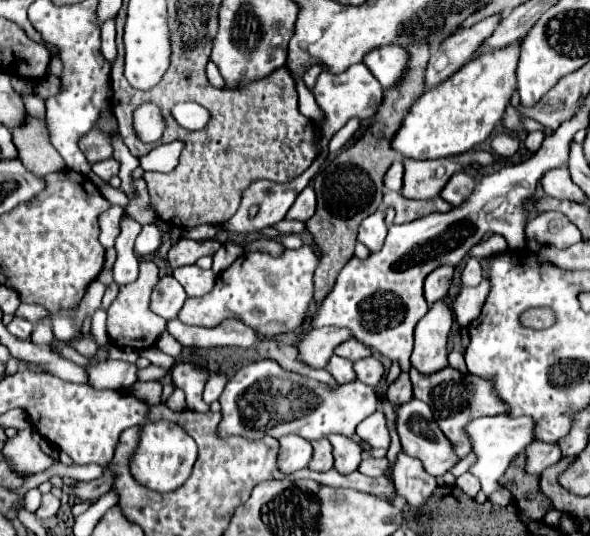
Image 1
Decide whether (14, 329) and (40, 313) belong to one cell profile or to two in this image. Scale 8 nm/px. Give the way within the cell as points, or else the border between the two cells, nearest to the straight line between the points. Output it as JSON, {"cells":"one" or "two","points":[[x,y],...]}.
{"cells":"two","points":[[15,316],[22,317],[23,319],[26,319],[27,321],[30,321],[34,324]]}

